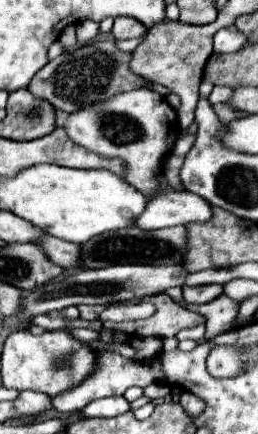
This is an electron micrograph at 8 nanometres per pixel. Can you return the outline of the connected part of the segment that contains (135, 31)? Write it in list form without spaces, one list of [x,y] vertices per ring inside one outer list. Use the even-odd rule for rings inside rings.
[[[117,17],[111,33],[115,39],[135,39],[143,37],[147,29],[143,29],[143,25],[139,25],[139,21],[135,21],[133,17]]]

